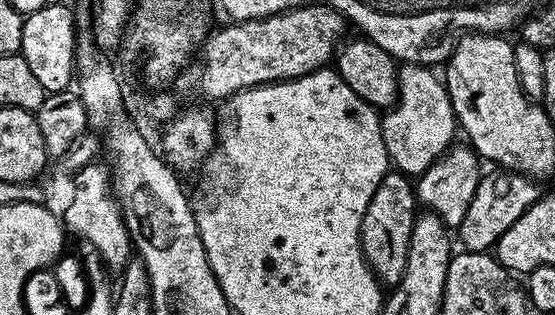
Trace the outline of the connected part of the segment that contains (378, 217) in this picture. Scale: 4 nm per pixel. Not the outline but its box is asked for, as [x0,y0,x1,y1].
[360,170,417,285]

